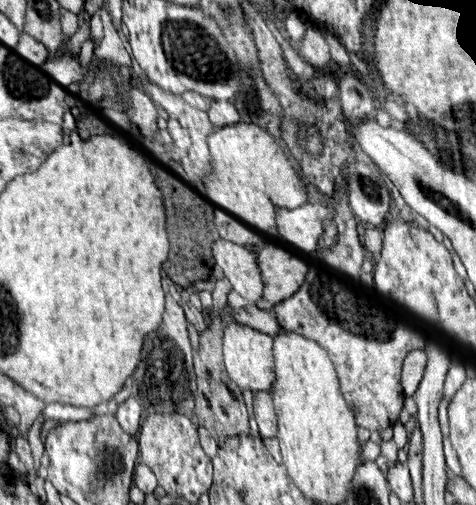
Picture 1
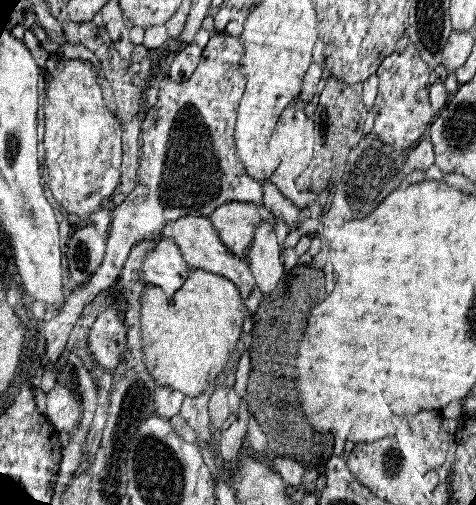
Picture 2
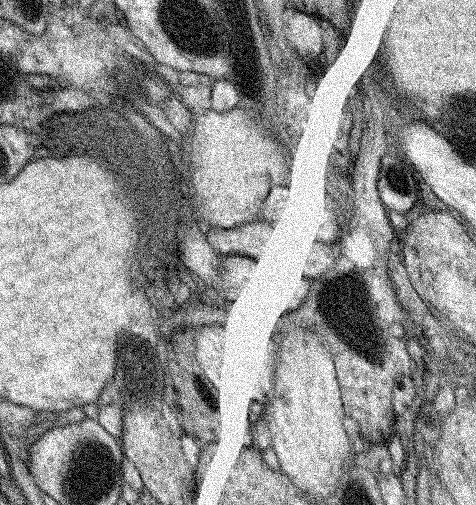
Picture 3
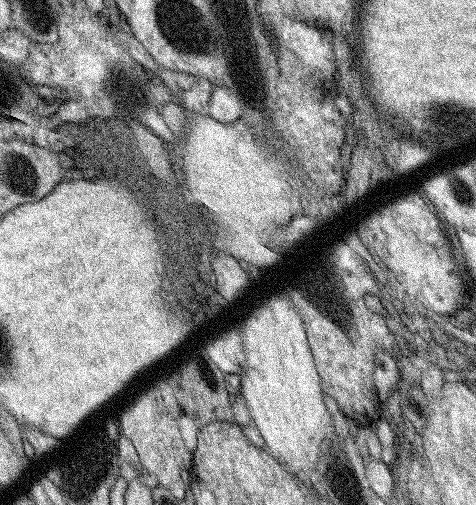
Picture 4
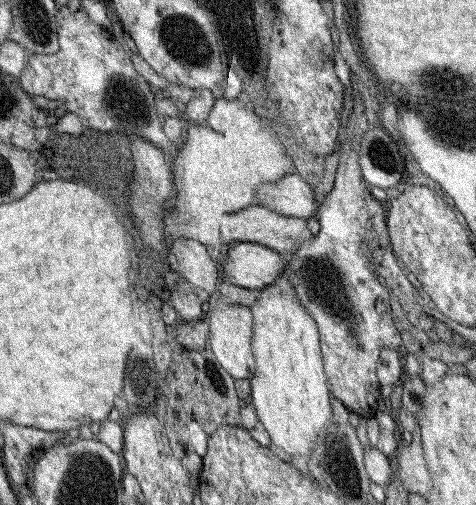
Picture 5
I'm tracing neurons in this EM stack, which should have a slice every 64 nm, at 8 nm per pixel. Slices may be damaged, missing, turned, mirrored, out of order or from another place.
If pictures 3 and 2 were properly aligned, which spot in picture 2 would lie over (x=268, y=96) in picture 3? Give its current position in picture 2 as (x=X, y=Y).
(x=130, y=376)

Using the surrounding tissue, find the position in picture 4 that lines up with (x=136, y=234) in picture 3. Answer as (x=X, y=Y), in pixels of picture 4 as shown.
(x=168, y=259)

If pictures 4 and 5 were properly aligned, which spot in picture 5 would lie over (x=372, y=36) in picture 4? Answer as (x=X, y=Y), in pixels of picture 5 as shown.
(x=372, y=6)

